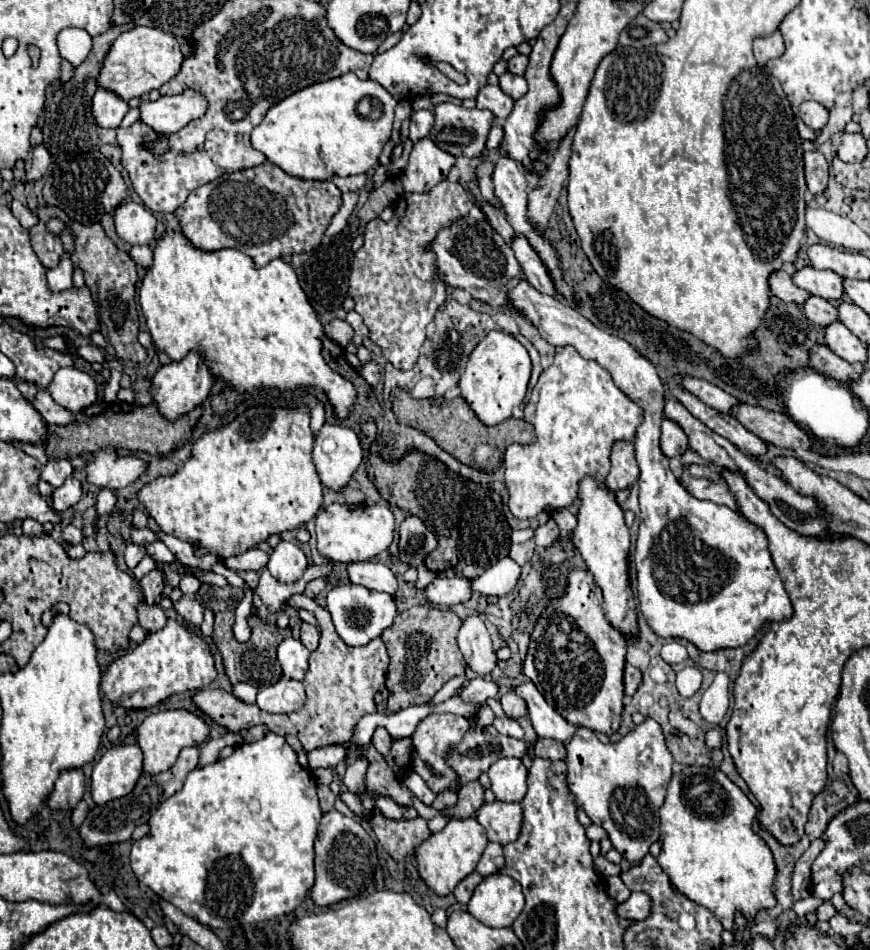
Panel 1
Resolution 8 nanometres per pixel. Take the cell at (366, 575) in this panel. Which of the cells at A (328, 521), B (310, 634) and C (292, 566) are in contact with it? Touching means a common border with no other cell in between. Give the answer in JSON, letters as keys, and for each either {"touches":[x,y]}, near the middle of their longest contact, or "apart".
{"A":{"touches":[359,561]},"B":"apart","C":"apart"}

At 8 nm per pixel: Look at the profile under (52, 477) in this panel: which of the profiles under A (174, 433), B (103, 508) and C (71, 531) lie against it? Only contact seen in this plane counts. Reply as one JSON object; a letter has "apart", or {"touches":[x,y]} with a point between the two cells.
{"A":{"touches":[60,458]},"B":"apart","C":"apart"}

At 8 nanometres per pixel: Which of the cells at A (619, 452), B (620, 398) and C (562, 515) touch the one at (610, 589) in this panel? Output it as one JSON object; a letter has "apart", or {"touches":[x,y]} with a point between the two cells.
{"A":{"touches":[609,490]},"B":{"touches":[593,479]},"C":{"touches":[576,525]}}

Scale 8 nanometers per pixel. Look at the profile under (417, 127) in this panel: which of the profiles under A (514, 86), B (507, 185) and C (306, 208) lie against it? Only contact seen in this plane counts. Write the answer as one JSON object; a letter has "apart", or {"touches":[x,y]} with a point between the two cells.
{"A":"apart","B":"apart","C":"apart"}

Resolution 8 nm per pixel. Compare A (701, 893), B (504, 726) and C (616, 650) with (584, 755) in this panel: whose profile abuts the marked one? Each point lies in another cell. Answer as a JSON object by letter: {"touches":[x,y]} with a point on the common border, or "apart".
{"A":{"touches":[661,806]},"B":"apart","C":{"touches":[588,728]}}

